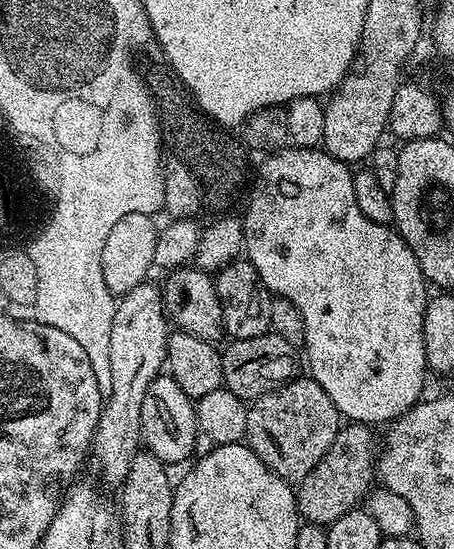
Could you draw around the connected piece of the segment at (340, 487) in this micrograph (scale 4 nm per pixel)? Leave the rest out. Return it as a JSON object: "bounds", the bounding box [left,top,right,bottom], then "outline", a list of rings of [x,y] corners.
{"bounds":[295,424,379,528],"outline":[[[349,424],[337,433],[336,440],[331,444],[327,456],[307,472],[304,480],[296,483],[295,493],[297,496],[297,511],[301,513],[306,522],[314,522],[328,528],[332,522],[339,520],[347,512],[358,509],[363,499],[369,493],[375,482],[375,467],[379,453],[379,438],[373,435],[374,427],[369,424]]]}

